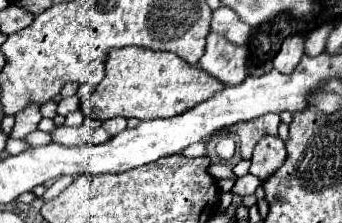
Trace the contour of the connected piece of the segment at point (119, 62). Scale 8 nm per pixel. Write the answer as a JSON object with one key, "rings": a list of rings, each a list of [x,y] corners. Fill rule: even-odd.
{"rings":[[[127,46],[111,50],[105,62],[105,78],[99,82],[93,94],[81,100],[81,110],[85,112],[85,116],[97,120],[107,120],[115,116],[139,120],[169,118],[175,114],[183,114],[183,110],[197,106],[223,88],[225,86],[217,78],[197,66],[189,66],[173,52],[153,52],[147,48]]]}

